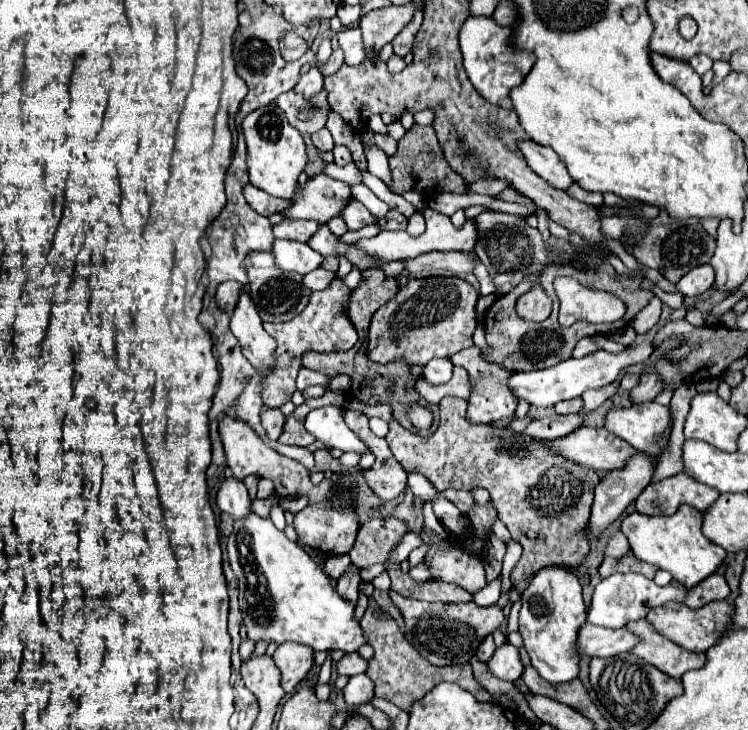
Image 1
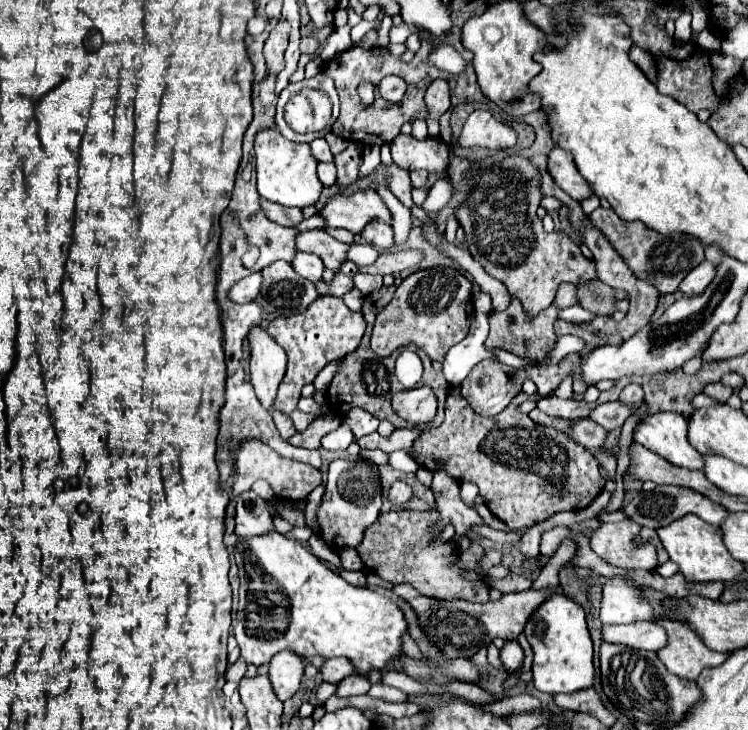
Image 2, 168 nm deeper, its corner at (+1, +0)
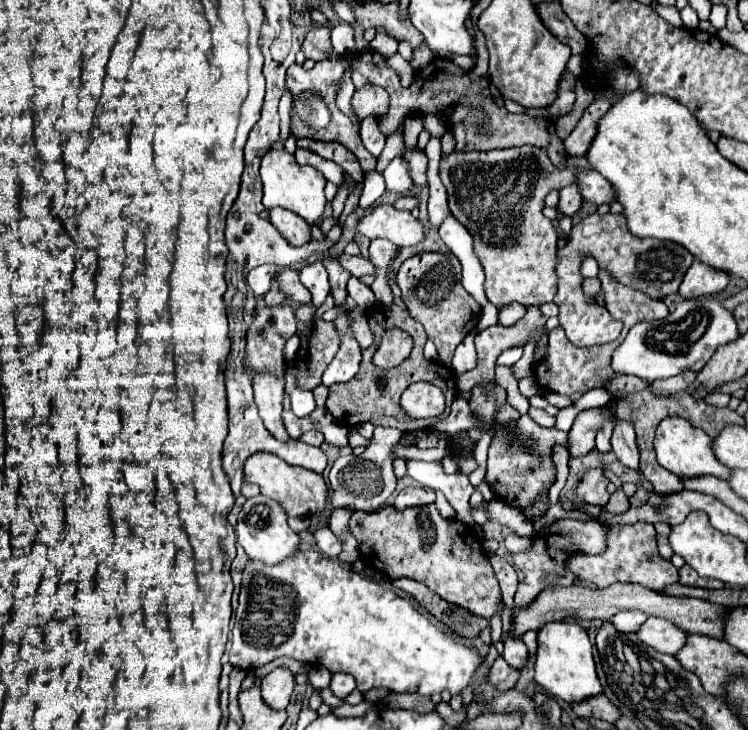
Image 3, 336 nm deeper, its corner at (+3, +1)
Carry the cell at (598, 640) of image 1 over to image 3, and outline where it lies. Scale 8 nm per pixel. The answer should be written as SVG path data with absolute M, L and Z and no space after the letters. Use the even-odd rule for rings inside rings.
M648 617L646 623L642 623L642 627L636 631L636 637L648 647L668 655L676 655L686 643L686 631L658 617Z

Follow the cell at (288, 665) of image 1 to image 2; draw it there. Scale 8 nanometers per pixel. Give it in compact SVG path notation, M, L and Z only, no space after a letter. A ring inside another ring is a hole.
M284 650L272 658L270 682L278 700L286 702L288 698L294 696L294 692L300 688L302 674L304 674L304 662L300 660L300 656Z

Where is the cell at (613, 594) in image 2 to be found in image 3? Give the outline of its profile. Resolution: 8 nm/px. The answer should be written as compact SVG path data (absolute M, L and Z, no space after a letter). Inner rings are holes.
M631 611L619 612L612 619L610 623L618 629L618 631L626 631L626 633L634 633L634 629L639 629L642 623L646 621L648 616L640 611L638 615L631 615Z

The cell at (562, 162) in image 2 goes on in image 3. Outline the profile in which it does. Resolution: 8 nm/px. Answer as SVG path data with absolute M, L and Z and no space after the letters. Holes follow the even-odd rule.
M576 167L574 177L576 177L576 185L580 187L580 195L584 201L600 205L600 203L612 203L616 199L612 185L600 173Z

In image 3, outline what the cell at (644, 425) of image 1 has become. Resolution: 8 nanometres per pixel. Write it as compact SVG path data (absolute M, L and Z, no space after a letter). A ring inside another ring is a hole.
M666 417L660 421L660 425L656 427L656 435L654 435L654 451L656 451L656 459L658 463L668 469L674 475L680 477L698 477L698 475L714 475L720 479L728 477L728 469L716 461L712 449L710 449L710 437L702 431L692 427L686 419L682 417Z

